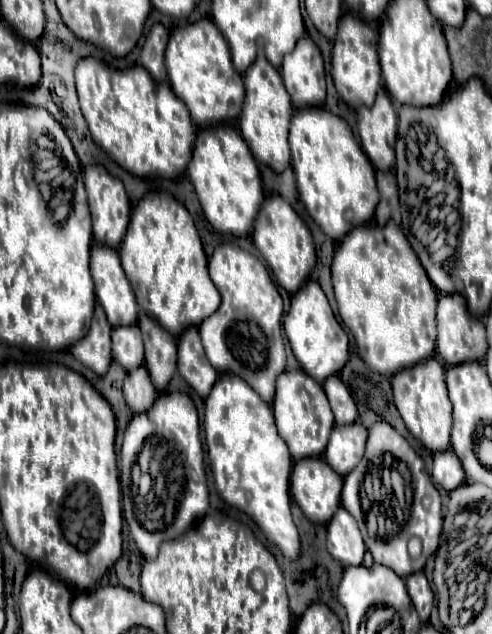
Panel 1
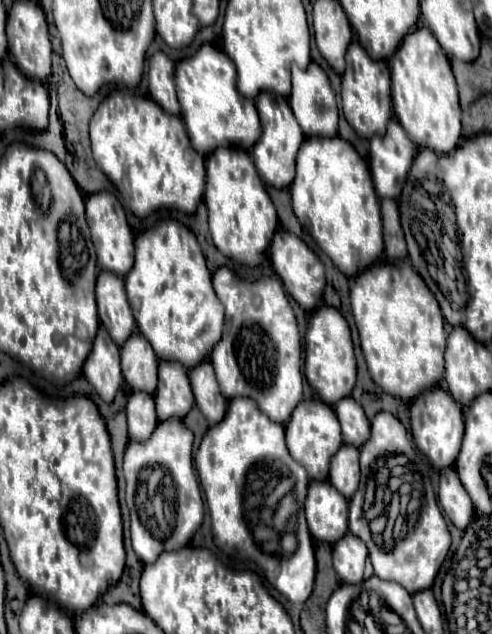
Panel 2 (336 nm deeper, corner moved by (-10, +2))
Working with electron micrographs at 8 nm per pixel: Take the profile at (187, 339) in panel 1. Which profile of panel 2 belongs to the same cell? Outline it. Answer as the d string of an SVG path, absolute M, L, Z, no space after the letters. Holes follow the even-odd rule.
M201 362L199 366L195 366L195 370L189 370L189 380L195 394L195 404L207 418L209 426L219 424L227 410L227 400L219 394L219 384L215 380L211 362Z

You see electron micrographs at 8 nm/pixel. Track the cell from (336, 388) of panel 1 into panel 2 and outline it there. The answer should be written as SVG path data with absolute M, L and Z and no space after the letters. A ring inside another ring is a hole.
M347 396L335 404L335 414L341 422L343 444L361 448L369 440L369 420L363 408L351 396Z

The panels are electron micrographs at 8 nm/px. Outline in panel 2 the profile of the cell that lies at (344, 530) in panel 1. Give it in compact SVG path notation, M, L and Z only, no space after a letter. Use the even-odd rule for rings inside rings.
M345 534L333 546L333 568L343 584L361 584L367 560L367 546L353 534Z

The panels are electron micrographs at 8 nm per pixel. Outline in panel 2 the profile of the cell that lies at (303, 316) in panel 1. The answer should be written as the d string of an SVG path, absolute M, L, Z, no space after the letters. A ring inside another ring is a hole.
M319 306L309 318L305 334L305 378L309 386L319 394L319 398L327 406L333 408L341 398L351 396L351 390L355 386L355 376L357 376L357 364L353 354L351 330L345 318L339 314L339 310L331 306Z

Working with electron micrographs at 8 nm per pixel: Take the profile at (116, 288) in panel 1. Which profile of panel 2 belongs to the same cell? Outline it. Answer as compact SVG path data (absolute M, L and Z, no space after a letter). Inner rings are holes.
M99 272L97 278L97 314L117 346L123 346L135 330L127 294L123 290L123 278L117 274Z

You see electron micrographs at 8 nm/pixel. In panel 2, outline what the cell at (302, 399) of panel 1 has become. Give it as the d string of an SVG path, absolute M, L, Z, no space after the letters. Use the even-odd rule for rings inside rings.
M319 398L303 400L293 410L293 414L285 426L285 434L287 434L287 448L289 448L291 456L295 458L295 462L305 466L309 478L327 480L329 462L343 444L343 438L339 434L339 422L335 422L335 412L329 406L323 406L323 402L319 402Z

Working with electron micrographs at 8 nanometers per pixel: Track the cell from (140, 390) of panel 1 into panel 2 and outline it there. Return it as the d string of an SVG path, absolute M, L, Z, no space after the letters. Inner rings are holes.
M135 392L129 396L127 402L127 428L129 440L145 442L157 426L155 418L155 400L151 394Z

